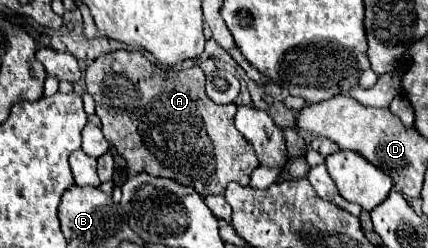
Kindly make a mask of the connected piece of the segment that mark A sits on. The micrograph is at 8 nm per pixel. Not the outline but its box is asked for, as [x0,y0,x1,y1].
[85,50,259,196]

